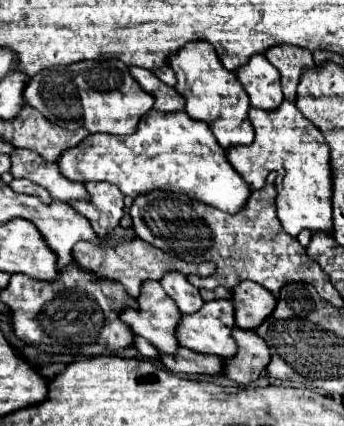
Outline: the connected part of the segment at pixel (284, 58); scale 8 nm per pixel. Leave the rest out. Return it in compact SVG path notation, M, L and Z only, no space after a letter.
M282 44L282 46L272 46L270 50L266 50L264 56L280 72L282 90L284 90L286 100L294 100L300 74L304 72L304 68L312 68L314 66L310 50L298 48L298 46L290 46L290 44Z

